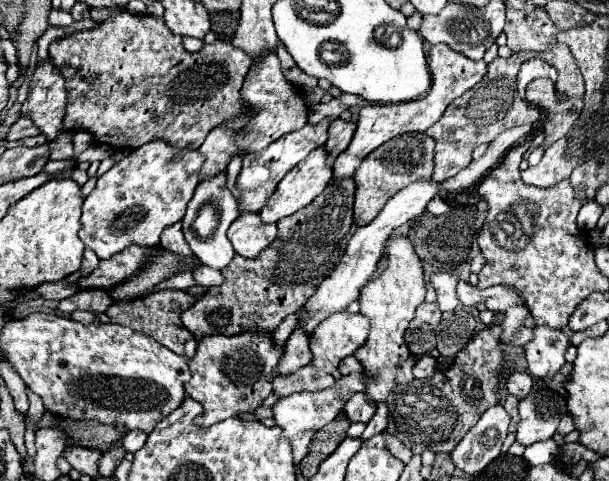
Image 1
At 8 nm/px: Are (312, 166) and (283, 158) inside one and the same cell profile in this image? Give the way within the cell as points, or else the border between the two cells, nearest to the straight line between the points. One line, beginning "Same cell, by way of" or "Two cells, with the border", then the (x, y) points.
Two cells, with the border (272, 196), (272, 194), (276, 193), (278, 184), (288, 172), (291, 172), (302, 160), (305, 160), (312, 150), (315, 150), (318, 146), (325, 145)

